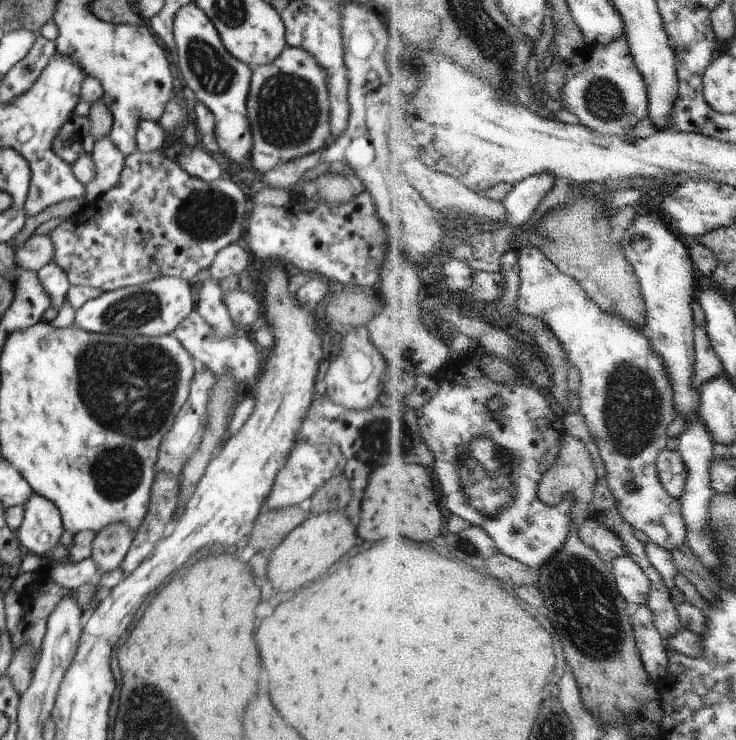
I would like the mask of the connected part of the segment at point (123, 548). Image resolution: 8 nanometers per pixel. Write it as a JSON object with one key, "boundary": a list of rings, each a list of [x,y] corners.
{"boundary":[[[124,522],[104,526],[95,534],[92,538],[91,558],[102,574],[120,567],[132,546],[134,535],[134,530]]]}

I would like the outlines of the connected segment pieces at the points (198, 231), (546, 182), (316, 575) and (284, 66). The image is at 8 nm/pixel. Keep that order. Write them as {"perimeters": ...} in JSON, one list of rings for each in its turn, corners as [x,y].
{"perimeters":[[[[137,149],[125,156],[118,182],[110,190],[49,233],[55,252],[52,261],[66,272],[71,286],[89,286],[102,291],[140,285],[166,276],[188,281],[208,269],[219,250],[237,243],[245,234],[250,209],[244,192],[229,176],[203,181],[182,170],[173,155],[165,150],[145,153]]],[[[542,174],[542,176],[532,176],[513,188],[504,200],[510,216],[503,226],[523,226],[530,222],[530,216],[534,216],[534,212],[548,196],[548,192],[554,190],[554,186],[556,186],[556,176]]],[[[330,511],[324,513],[316,513],[308,517],[300,526],[290,531],[290,534],[282,540],[282,542],[269,554],[268,559],[268,571],[267,576],[274,586],[276,592],[290,592],[290,590],[298,590],[302,584],[308,584],[308,582],[316,581],[328,573],[330,567],[332,567],[340,556],[343,556],[354,548],[359,543],[357,536],[357,527],[351,522],[345,512],[342,511]]],[[[287,46],[270,64],[253,69],[246,106],[253,140],[250,164],[258,174],[322,150],[332,139],[326,70],[306,50]]]]}

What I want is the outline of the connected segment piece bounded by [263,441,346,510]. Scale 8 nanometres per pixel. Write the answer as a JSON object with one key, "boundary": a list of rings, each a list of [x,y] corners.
{"boundary":[[[297,442],[294,450],[290,452],[288,462],[278,471],[274,484],[267,494],[266,504],[268,510],[280,510],[296,505],[308,505],[310,498],[326,481],[332,477],[343,474],[346,459],[337,445],[324,445],[315,443]]]}

